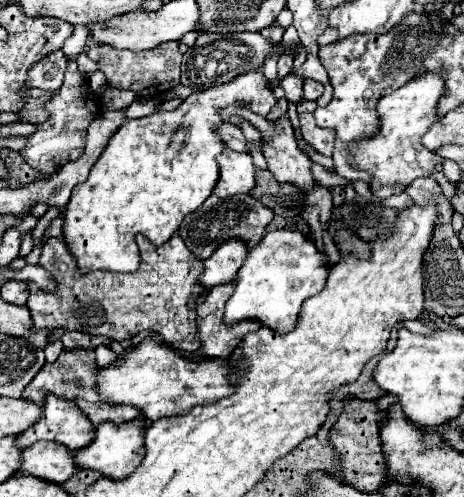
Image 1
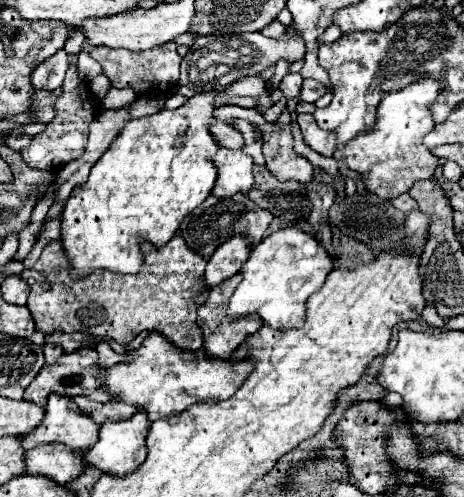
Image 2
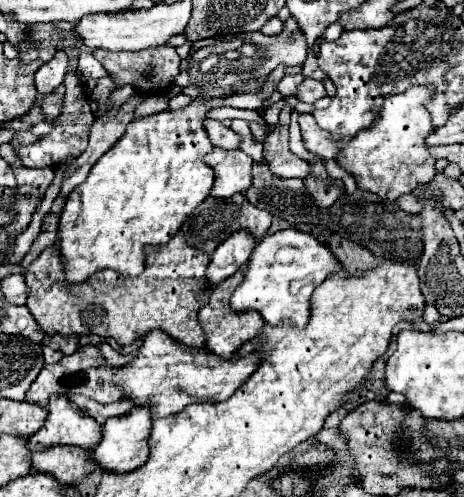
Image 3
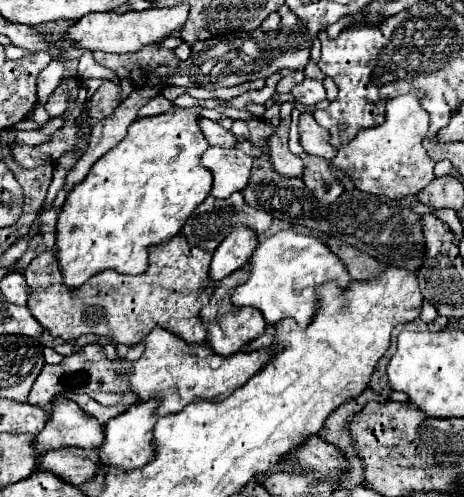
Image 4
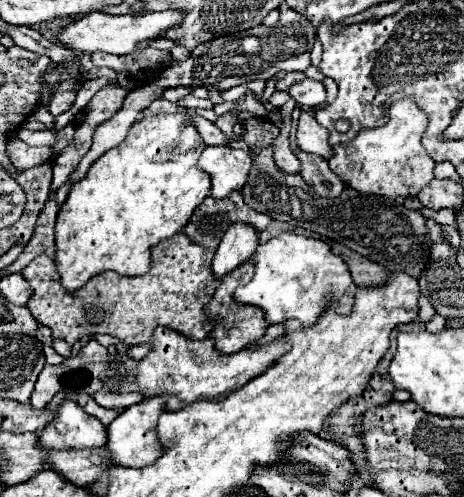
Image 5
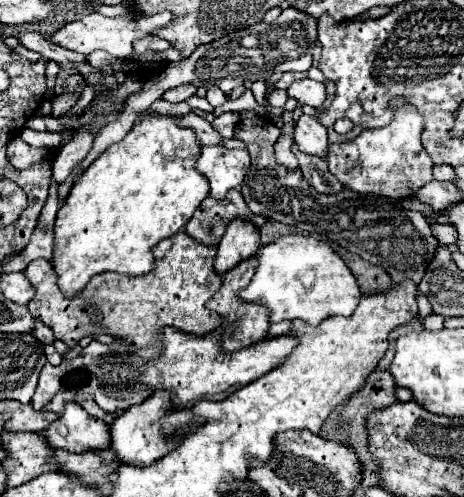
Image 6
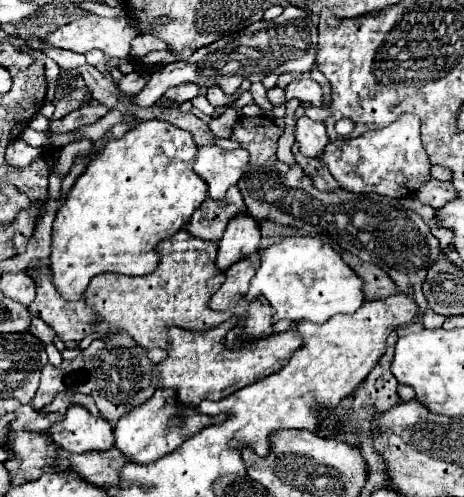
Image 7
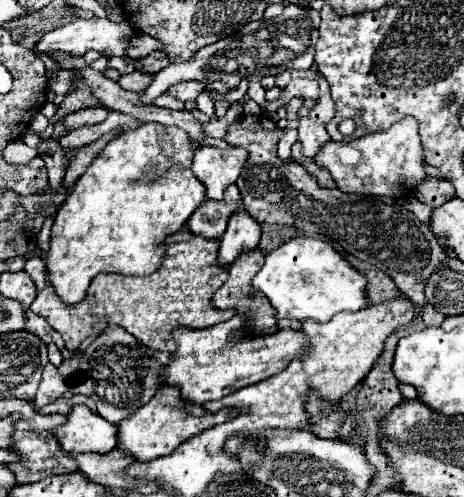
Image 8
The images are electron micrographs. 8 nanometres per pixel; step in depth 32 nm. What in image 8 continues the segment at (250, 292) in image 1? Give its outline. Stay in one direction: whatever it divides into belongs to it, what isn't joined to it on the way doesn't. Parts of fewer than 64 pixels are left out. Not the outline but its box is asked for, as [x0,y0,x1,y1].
[252,238,368,322]

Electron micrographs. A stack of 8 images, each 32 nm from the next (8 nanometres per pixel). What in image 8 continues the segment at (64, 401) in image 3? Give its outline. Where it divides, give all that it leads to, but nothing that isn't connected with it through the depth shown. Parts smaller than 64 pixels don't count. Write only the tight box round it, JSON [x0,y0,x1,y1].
[52,406,116,454]

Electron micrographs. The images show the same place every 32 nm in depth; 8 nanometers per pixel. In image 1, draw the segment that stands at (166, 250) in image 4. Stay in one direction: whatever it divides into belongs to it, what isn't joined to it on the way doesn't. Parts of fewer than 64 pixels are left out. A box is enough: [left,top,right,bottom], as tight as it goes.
[28,234,206,352]

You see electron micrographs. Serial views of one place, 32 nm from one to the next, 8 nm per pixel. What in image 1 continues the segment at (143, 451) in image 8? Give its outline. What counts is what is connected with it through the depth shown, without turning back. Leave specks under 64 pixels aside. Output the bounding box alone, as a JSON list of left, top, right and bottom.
[72,420,146,480]

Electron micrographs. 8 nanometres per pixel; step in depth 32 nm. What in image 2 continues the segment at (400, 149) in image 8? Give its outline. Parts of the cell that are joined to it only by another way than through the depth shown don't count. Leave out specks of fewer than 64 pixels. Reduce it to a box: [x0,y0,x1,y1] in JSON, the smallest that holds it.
[344,78,440,200]

